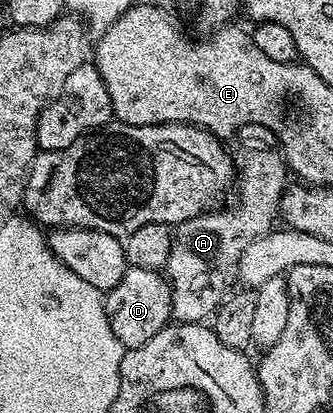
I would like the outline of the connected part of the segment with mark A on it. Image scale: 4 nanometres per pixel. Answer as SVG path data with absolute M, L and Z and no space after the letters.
M255 149L238 158L239 198L232 209L219 207L214 211L198 213L193 219L181 222L174 230L171 250L167 252L165 276L171 283L171 316L176 322L206 322L228 296L227 284L236 276L241 251L245 251L253 239L270 233L276 224L278 202L288 186L289 170L282 152L274 152Z

